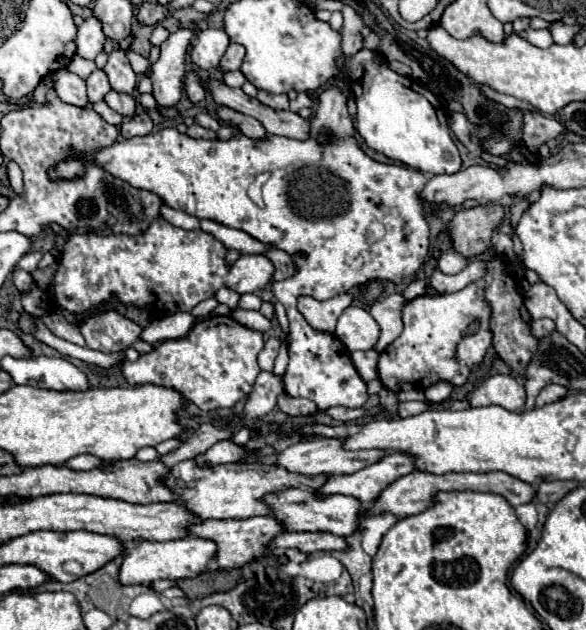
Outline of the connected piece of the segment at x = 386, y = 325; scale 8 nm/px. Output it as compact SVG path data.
M393 293L389 297L385 297L383 301L377 301L373 307L371 307L371 315L373 319L377 319L379 327L381 327L381 335L379 335L379 341L377 345L373 347L375 351L383 351L385 347L389 347L395 337L401 335L401 329L403 329L403 321L401 321L401 313L403 313L403 307L407 305L407 299L399 293Z

